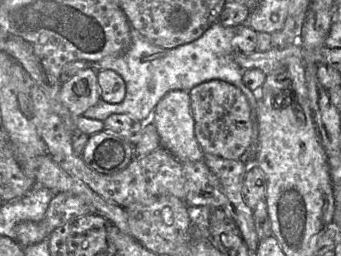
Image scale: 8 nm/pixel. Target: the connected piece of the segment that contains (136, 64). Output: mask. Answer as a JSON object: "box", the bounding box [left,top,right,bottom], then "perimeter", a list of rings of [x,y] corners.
{"box":[83,22,258,164],"perimeter":[[[220,22],[213,23],[198,39],[174,48],[163,48],[152,44],[135,28],[131,27],[131,47],[123,55],[107,56],[92,63],[93,68],[108,69],[117,72],[124,80],[126,92],[119,103],[109,103],[102,99],[83,114],[84,117],[104,121],[112,114],[127,114],[136,121],[146,123],[160,101],[169,91],[189,91],[196,85],[213,79],[222,80],[238,87],[246,96],[251,108],[254,143],[243,158],[246,162],[256,164],[258,143],[257,93],[250,90],[242,80],[243,69],[234,61],[233,38],[238,27],[225,27]]]}

